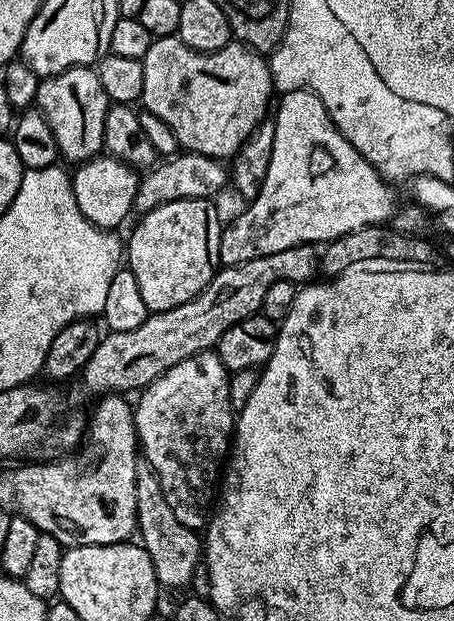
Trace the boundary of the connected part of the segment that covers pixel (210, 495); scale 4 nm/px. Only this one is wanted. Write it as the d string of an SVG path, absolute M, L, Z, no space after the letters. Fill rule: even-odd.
M216 350L199 352L197 355L179 361L173 368L154 380L140 392L133 407L133 420L137 430L139 451L158 478L163 496L179 521L194 529L208 524L215 500L219 495L219 480L227 463L227 456L235 430L235 412L229 396L231 372L223 365Z

